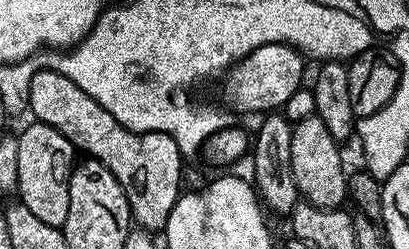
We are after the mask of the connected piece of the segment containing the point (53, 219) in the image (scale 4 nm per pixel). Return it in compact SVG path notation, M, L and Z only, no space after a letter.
M31 122L24 132L18 133L17 142L17 176L19 187L18 199L41 222L62 229L65 218L69 218L69 182L73 165L77 160L77 149L53 126Z

